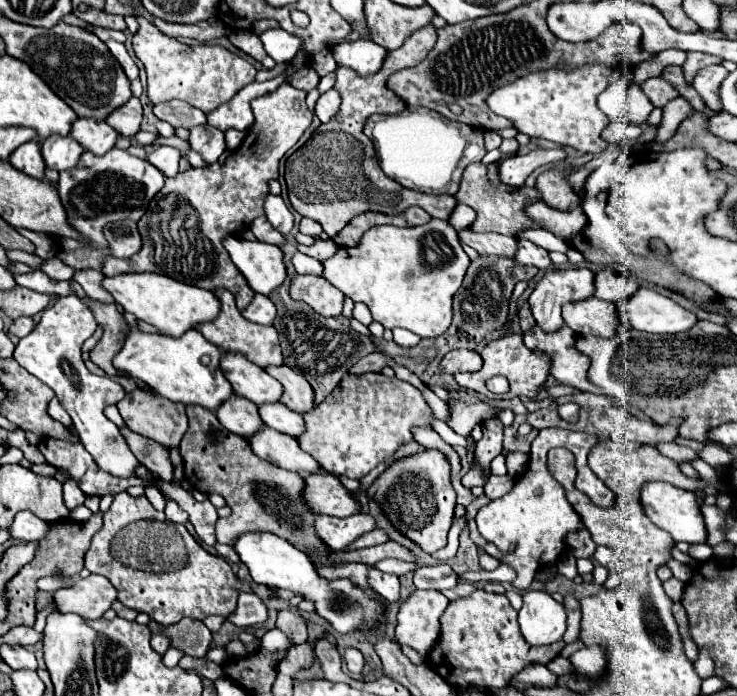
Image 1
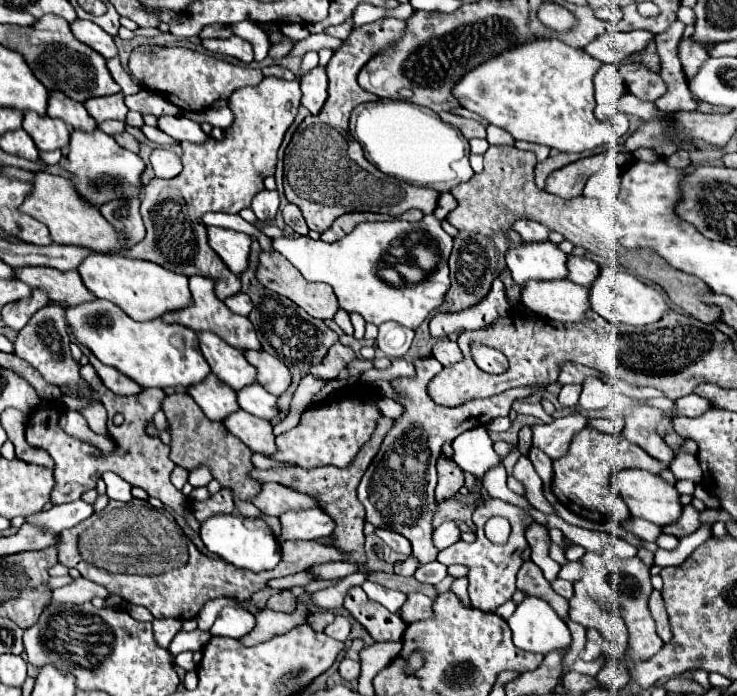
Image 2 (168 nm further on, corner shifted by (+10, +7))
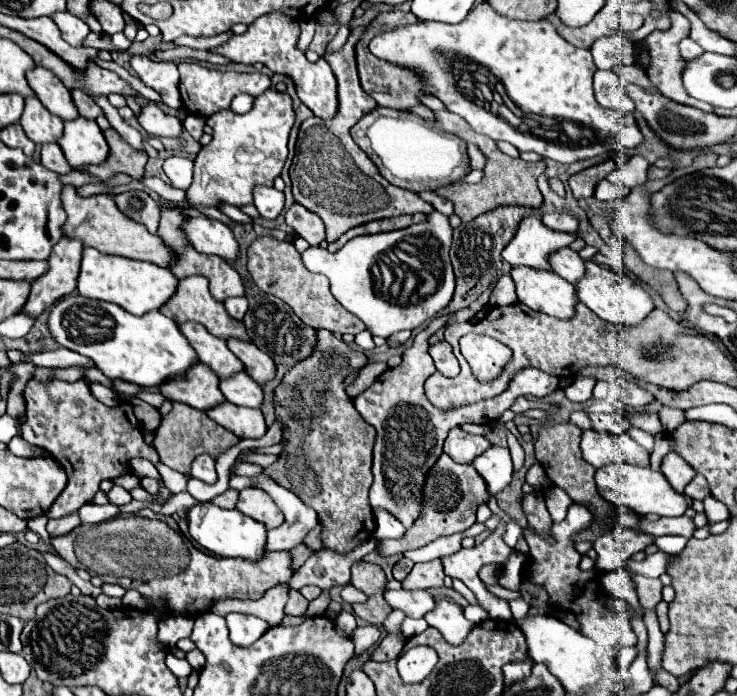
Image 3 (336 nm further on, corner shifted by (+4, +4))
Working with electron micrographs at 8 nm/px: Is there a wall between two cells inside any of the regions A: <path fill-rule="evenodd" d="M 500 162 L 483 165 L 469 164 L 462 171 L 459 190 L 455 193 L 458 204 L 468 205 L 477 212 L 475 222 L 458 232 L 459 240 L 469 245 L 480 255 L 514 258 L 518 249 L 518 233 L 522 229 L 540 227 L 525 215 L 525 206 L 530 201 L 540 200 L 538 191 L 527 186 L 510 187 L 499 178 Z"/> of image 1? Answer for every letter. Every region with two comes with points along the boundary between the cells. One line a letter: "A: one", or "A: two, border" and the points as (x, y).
A: two, border (469, 228), (477, 232), (491, 231), (517, 236)

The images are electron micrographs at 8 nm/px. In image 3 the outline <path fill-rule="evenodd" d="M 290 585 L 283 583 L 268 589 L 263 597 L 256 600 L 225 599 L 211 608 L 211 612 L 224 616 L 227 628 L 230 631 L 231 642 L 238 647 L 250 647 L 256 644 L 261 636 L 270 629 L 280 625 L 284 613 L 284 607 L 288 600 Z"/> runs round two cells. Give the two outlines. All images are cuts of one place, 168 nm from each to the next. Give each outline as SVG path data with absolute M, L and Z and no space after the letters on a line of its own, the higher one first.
M283 583L268 589L263 597L256 600L225 599L211 608L211 612L220 616L228 613L239 612L247 615L254 615L263 619L270 627L280 625L284 613L284 607L288 600L290 585Z
M233 612L224 615L224 618L230 631L231 642L238 647L250 647L256 644L259 638L270 629L269 624L254 615Z

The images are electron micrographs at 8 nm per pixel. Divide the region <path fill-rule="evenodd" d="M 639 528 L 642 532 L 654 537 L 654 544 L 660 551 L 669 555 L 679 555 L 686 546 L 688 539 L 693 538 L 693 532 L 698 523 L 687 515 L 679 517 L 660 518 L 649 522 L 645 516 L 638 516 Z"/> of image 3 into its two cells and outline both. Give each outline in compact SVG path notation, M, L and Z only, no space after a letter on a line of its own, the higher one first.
M687 515L660 518L655 522L647 521L645 516L638 516L638 520L641 531L654 538L665 535L679 535L685 537L685 539L692 539L693 532L698 527L698 523L693 522L693 518L691 519Z
M665 535L654 538L654 544L660 551L669 555L679 555L686 546L688 539L679 535Z

